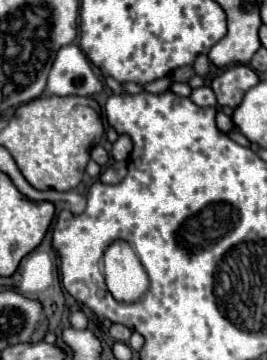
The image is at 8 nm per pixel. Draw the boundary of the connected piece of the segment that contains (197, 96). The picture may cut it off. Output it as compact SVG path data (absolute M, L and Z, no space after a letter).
M200 87L200 89L194 89L190 99L200 105L200 107L216 107L216 95L210 87Z

